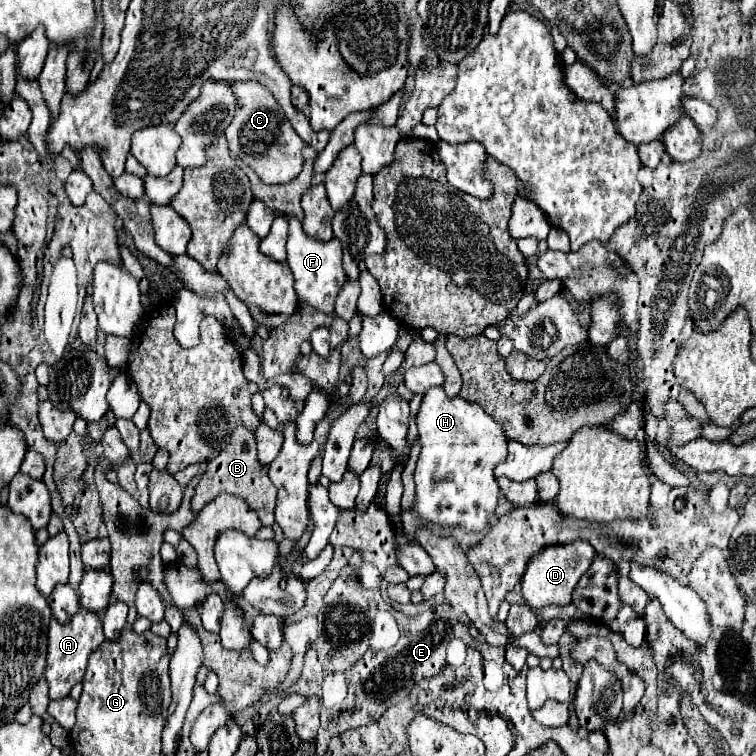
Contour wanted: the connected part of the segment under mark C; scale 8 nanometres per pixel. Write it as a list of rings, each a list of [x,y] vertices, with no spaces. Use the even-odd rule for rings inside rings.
[[[234,82],[236,98],[240,100],[240,110],[236,112],[230,128],[226,130],[230,152],[236,154],[246,166],[250,166],[264,184],[278,186],[294,180],[304,164],[302,138],[294,132],[290,120],[280,112],[274,96],[262,84],[250,82]]]

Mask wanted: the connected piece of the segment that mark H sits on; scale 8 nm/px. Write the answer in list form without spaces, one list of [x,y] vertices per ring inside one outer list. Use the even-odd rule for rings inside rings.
[[[432,388],[424,396],[416,424],[420,456],[414,470],[416,496],[410,508],[412,514],[426,526],[464,528],[470,534],[486,530],[500,496],[494,468],[508,456],[504,428],[478,404],[448,398],[442,388]]]

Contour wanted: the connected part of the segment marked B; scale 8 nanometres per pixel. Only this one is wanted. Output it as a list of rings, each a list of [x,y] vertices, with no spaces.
[[[236,426],[234,432],[230,434],[230,440],[228,440],[226,448],[216,458],[212,458],[208,462],[206,472],[202,474],[200,484],[196,486],[196,492],[194,492],[194,498],[192,498],[192,512],[200,514],[200,510],[222,492],[244,498],[248,502],[248,506],[252,506],[252,510],[258,514],[262,526],[272,526],[274,524],[276,488],[268,478],[268,466],[258,462],[254,432],[246,426]]]

